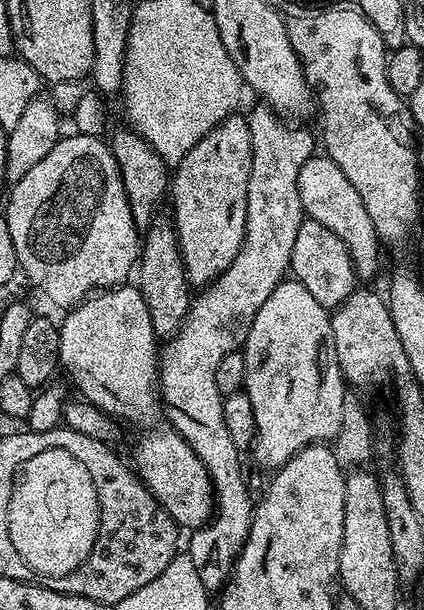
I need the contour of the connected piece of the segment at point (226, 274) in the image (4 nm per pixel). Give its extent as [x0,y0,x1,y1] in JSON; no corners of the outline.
[159,103,314,591]

